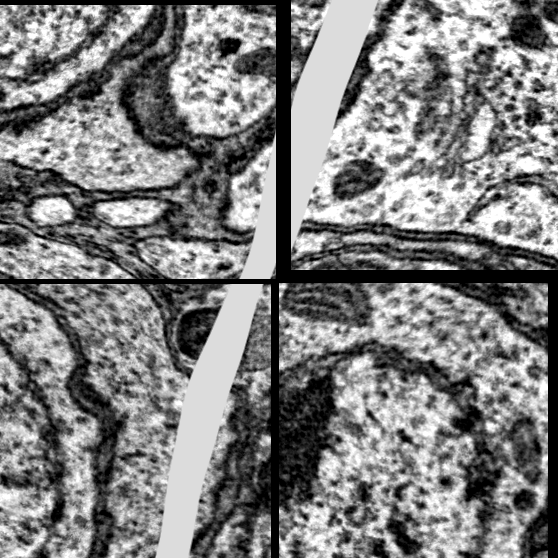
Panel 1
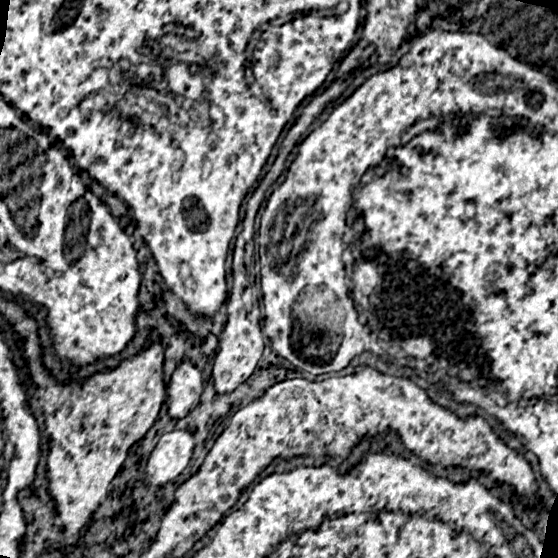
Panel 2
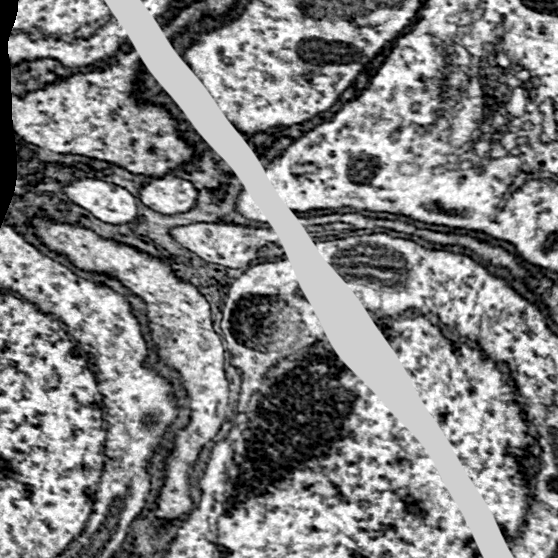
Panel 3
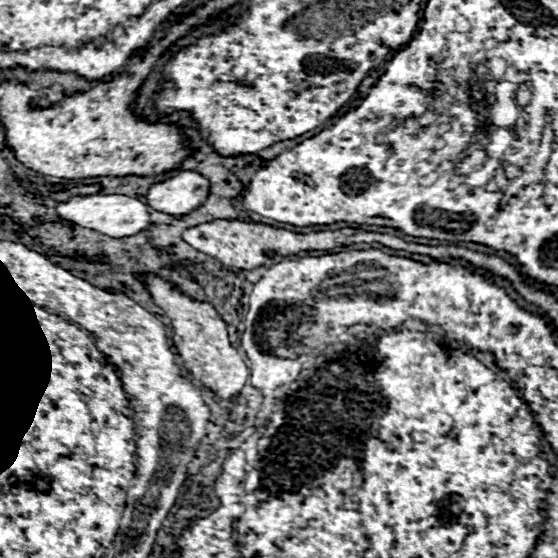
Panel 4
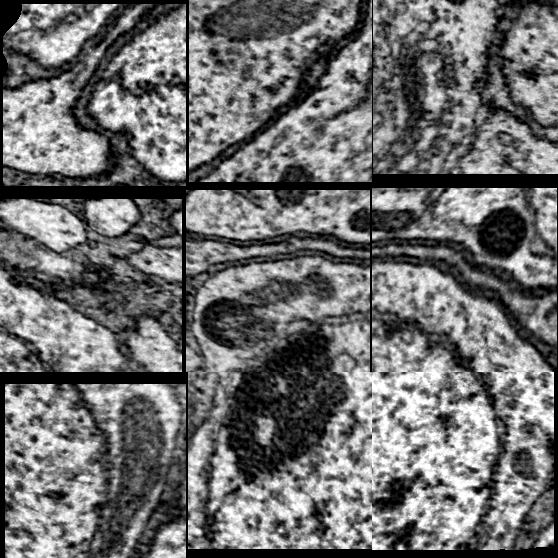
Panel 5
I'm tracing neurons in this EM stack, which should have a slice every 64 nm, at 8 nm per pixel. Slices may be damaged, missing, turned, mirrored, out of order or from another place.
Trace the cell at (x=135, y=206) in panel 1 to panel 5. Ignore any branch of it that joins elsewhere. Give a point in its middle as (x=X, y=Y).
(x=113, y=216)

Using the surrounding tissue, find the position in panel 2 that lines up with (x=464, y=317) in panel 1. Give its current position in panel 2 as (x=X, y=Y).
(x=368, y=111)

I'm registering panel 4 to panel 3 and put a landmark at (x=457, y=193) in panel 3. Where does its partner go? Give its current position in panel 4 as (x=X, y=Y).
(x=454, y=205)

